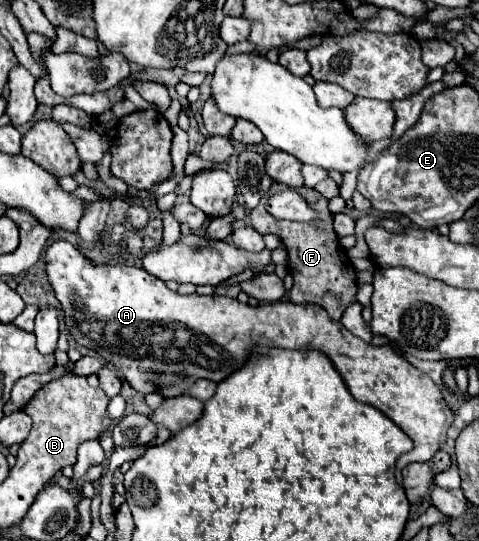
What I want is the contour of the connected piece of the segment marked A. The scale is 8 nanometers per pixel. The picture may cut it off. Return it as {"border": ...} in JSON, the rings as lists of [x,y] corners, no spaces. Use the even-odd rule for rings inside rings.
{"border":[[[63,240],[53,242],[45,250],[45,262],[47,262],[45,264],[47,278],[55,290],[57,300],[61,302],[71,338],[85,348],[93,348],[101,358],[117,366],[123,372],[125,380],[141,394],[149,394],[155,390],[165,398],[171,398],[181,394],[185,388],[189,388],[197,378],[209,378],[221,382],[231,372],[243,366],[245,344],[251,342],[257,342],[263,348],[279,346],[291,350],[319,350],[331,358],[335,368],[341,372],[349,392],[359,402],[371,404],[377,410],[381,410],[415,442],[415,448],[403,454],[396,463],[395,477],[401,486],[403,468],[411,462],[431,460],[435,452],[441,448],[441,444],[447,440],[447,430],[455,418],[455,412],[445,402],[439,386],[425,372],[421,372],[405,358],[401,358],[391,344],[373,346],[369,342],[359,340],[339,320],[329,318],[329,314],[323,312],[323,308],[319,308],[317,304],[293,304],[287,300],[275,304],[249,306],[227,296],[197,296],[197,294],[181,296],[169,290],[163,280],[151,276],[143,268],[93,264],[85,260],[85,256],[73,244]],[[169,348],[177,350],[177,358],[169,356],[167,352]]]}

